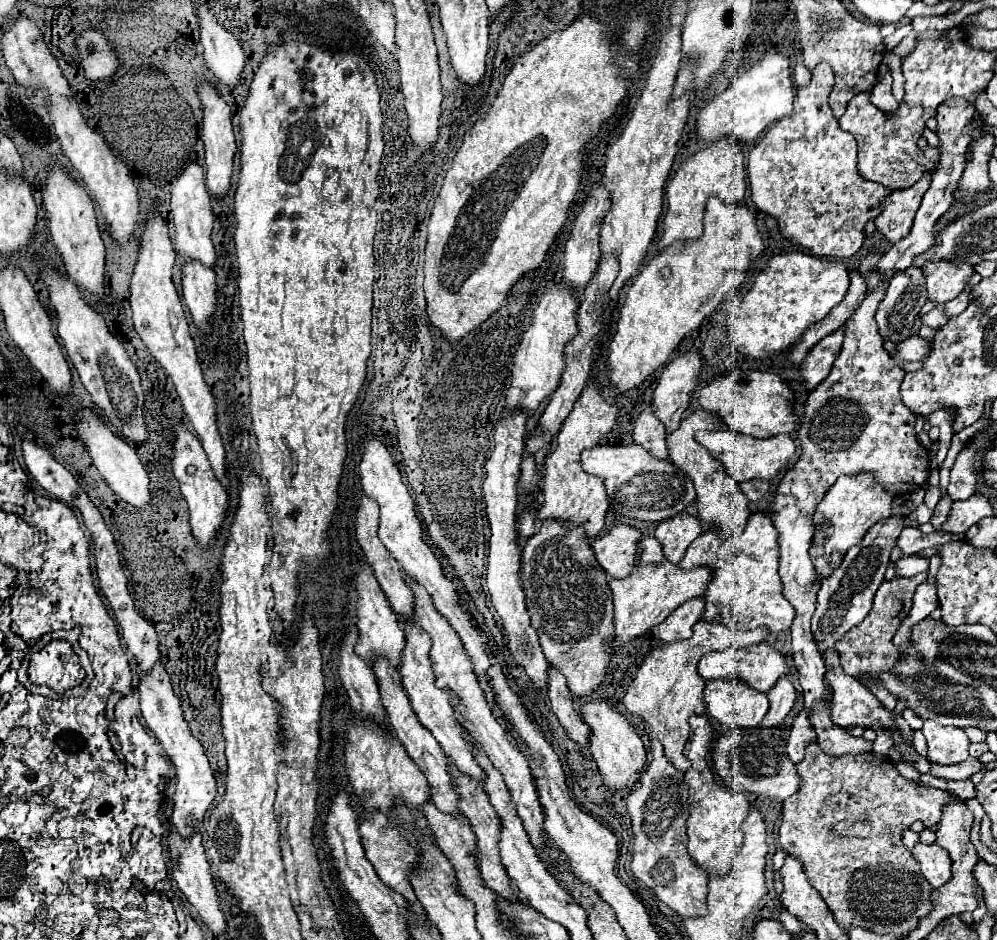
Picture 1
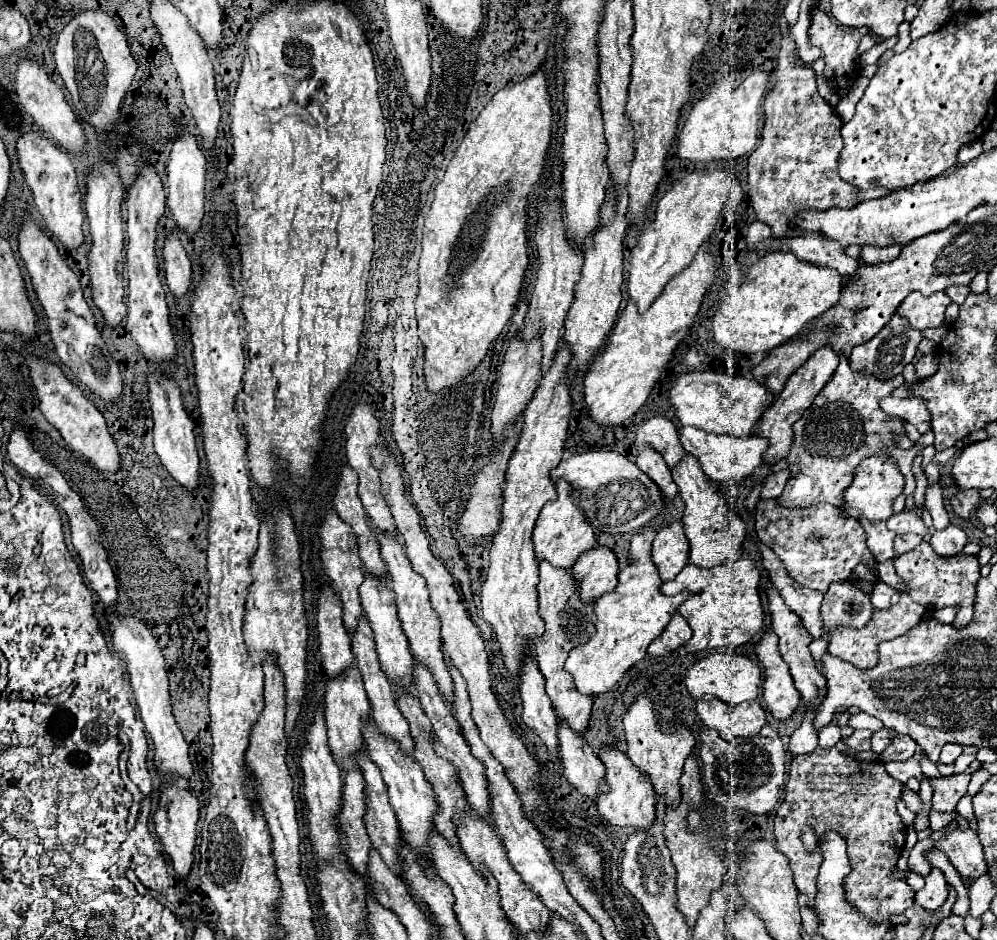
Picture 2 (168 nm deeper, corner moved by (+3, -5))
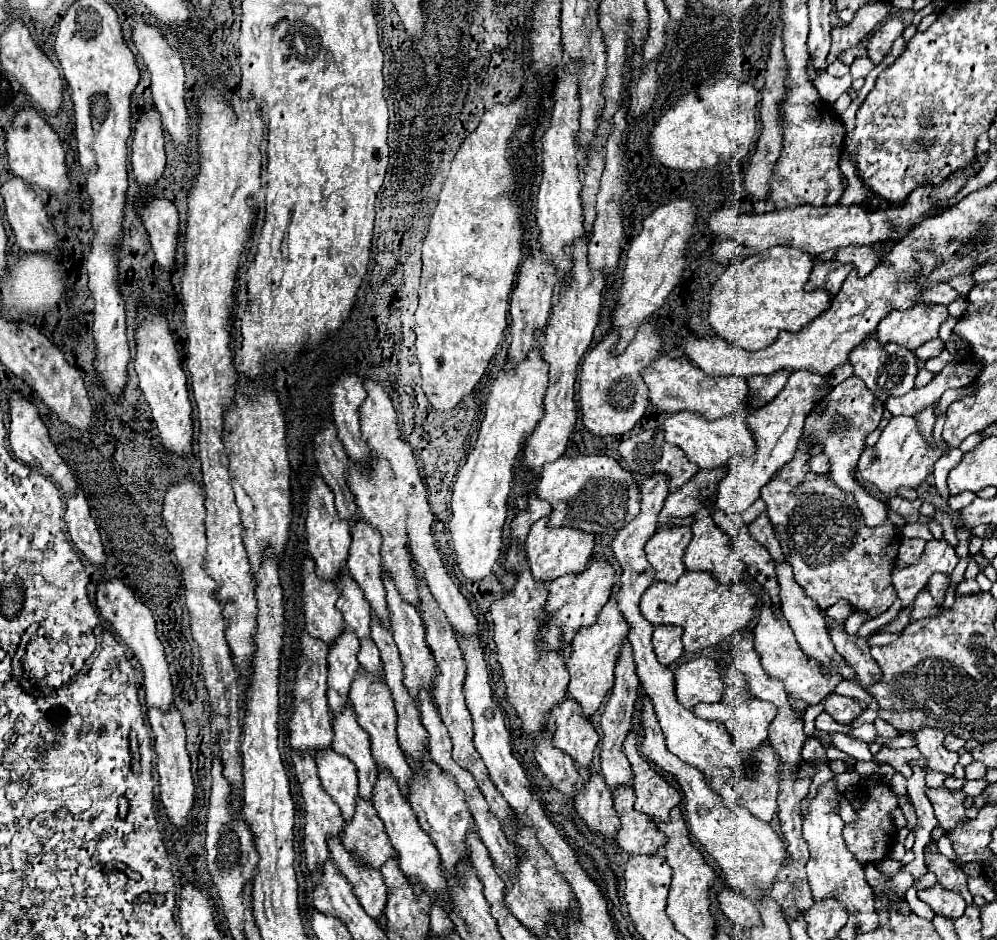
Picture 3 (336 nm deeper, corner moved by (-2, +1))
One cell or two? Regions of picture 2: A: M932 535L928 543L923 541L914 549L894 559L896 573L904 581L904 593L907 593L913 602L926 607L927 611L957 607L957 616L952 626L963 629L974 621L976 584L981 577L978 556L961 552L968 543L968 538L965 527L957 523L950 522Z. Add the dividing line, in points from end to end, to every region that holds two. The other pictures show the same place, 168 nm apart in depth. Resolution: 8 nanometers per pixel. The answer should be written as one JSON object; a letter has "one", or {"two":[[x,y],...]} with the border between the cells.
{"A":{"two":[[928,542],[942,556],[960,552]]}}

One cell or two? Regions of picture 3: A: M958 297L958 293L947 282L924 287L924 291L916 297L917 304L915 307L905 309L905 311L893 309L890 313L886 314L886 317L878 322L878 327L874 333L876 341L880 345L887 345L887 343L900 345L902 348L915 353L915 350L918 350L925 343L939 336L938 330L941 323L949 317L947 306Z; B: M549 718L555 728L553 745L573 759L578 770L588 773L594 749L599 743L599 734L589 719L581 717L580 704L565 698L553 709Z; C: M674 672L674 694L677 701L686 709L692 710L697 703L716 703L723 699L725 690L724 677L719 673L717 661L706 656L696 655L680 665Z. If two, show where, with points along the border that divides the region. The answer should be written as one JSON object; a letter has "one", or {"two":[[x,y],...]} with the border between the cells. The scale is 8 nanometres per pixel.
{"A":{"two":[[917,304],[941,303],[946,306]]},"B":"one","C":"one"}

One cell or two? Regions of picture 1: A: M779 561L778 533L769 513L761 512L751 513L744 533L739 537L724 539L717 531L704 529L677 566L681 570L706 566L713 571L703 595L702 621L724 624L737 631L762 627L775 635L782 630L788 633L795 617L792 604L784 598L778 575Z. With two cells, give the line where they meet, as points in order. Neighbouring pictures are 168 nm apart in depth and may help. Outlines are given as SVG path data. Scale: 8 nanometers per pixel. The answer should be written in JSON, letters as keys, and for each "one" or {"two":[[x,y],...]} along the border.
{"A":"one"}

